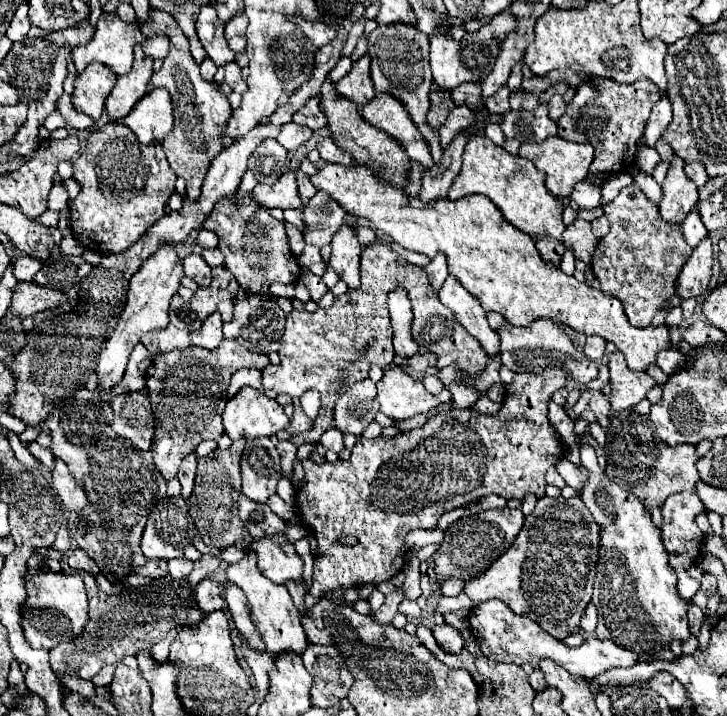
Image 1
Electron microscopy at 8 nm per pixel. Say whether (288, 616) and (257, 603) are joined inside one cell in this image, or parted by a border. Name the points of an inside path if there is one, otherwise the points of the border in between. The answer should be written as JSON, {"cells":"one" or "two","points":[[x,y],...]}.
{"cells":"one","points":[[271,611]]}

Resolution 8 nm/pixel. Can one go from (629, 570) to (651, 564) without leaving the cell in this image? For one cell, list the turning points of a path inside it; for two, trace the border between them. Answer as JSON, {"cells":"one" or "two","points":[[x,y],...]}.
{"cells":"one","points":[[640,565]]}

